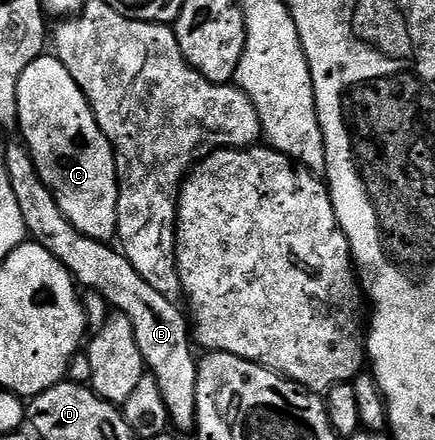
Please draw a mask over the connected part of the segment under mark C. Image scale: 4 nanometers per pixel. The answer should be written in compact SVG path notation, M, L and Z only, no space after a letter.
M54 54L40 55L33 61L33 65L29 65L29 69L25 69L25 73L21 73L21 85L17 89L17 105L22 142L37 165L41 181L45 181L57 205L61 205L61 213L65 213L67 220L86 239L114 240L119 229L117 213L119 174L115 164L115 150L97 125L93 109L81 93L77 81L69 77L69 69L65 69L65 65L61 65L61 61L56 59Z

